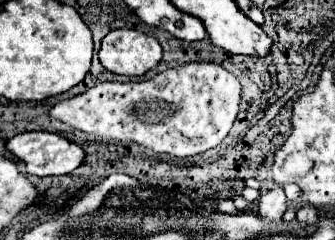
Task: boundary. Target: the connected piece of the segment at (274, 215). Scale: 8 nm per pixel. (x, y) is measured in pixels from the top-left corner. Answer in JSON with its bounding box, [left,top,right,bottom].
[258,185,288,221]

